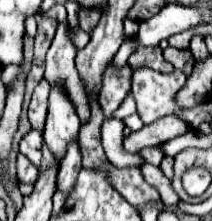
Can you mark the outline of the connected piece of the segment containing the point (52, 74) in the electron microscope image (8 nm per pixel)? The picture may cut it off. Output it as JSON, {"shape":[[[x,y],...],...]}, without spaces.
{"shape":[[[59,23],[55,39],[47,51],[47,67],[45,67],[45,79],[49,83],[63,81],[67,87],[67,95],[71,95],[71,101],[75,103],[77,115],[81,121],[89,119],[89,109],[87,109],[87,99],[83,95],[83,85],[79,81],[77,69],[75,69],[75,45],[71,43],[71,33],[67,33],[67,23]]]}

